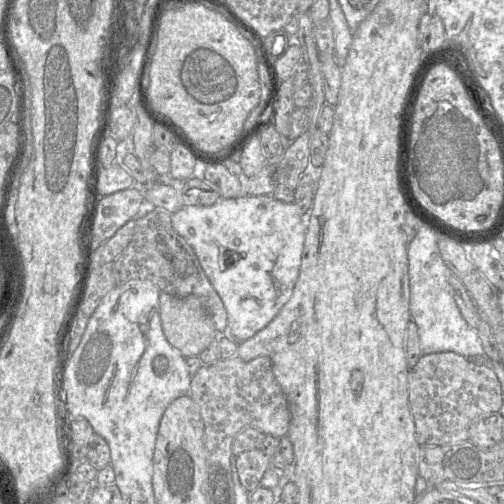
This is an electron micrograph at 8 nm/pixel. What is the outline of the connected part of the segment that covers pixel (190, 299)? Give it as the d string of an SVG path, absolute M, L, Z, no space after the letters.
M161 292L159 297L159 310L162 329L166 339L186 358L199 356L220 334L203 301L195 295L176 296Z

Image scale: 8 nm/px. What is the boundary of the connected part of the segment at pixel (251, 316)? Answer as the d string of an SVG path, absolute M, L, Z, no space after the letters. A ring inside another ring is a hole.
M272 195L221 197L209 206L187 205L172 213L172 225L193 248L227 312L227 332L237 342L269 324L290 299L297 282L307 232L307 212Z

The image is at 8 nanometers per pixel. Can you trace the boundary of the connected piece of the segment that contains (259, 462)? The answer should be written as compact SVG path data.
M258 449L245 451L236 459L240 482L248 492L261 486L261 479L270 466L270 457Z

